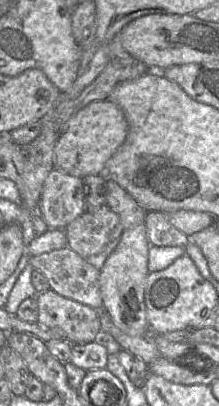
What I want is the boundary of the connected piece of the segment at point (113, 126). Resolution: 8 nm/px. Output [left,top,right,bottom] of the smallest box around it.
[54,100,128,177]

